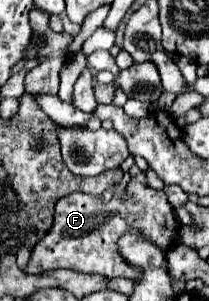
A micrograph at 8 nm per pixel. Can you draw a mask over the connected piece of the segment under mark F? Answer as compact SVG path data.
M131 180L127 192L129 194L125 198L113 198L107 204L89 194L69 194L59 198L55 204L53 226L31 250L31 260L25 266L25 274L43 274L47 270L67 268L83 274L101 274L107 278L135 278L137 268L129 266L121 254L117 254L117 238L121 238L125 230L137 228L167 252L169 246L173 246L179 226L163 190L153 190L137 180Z

